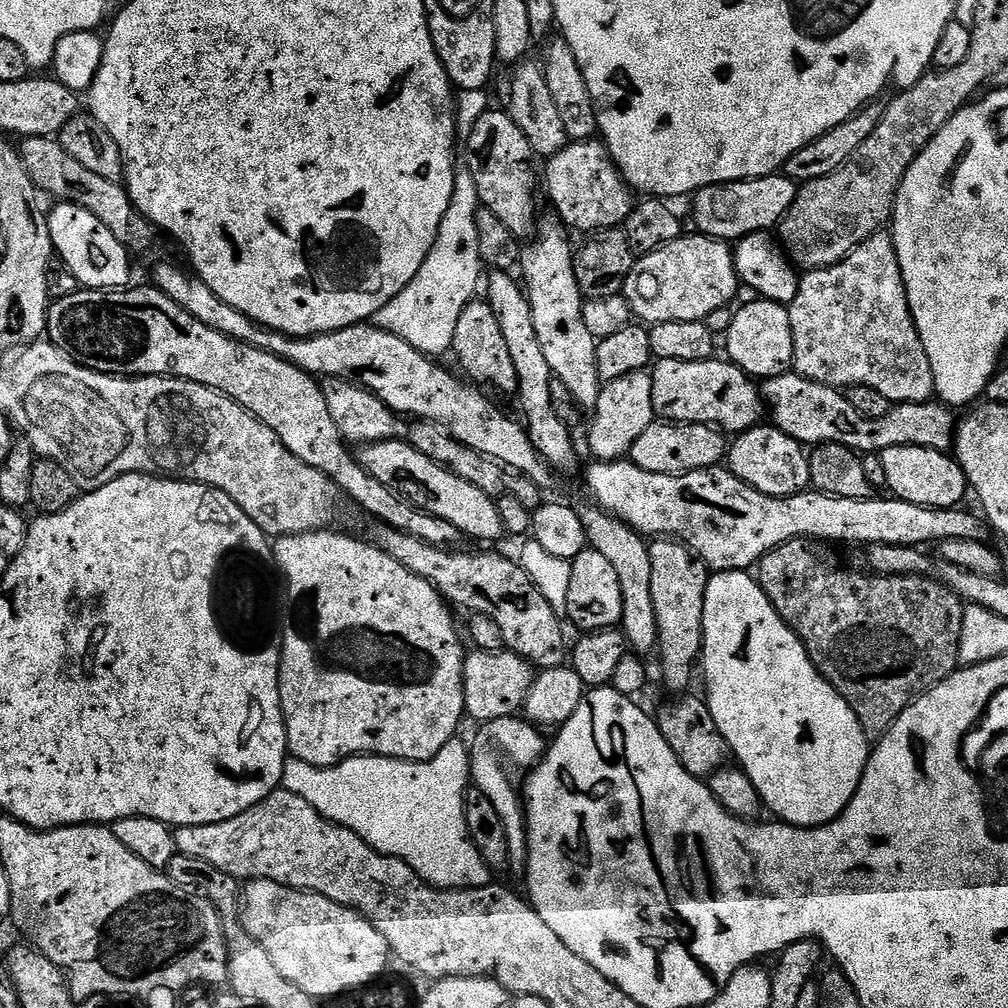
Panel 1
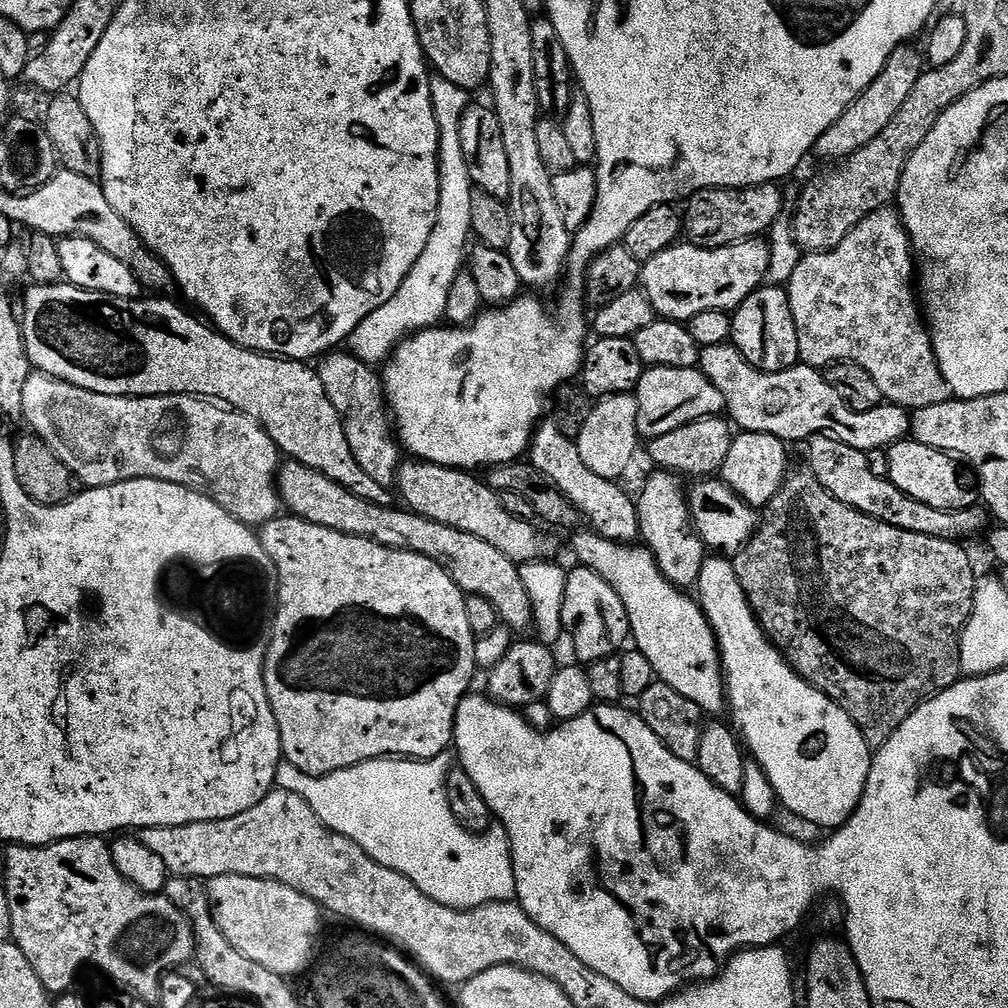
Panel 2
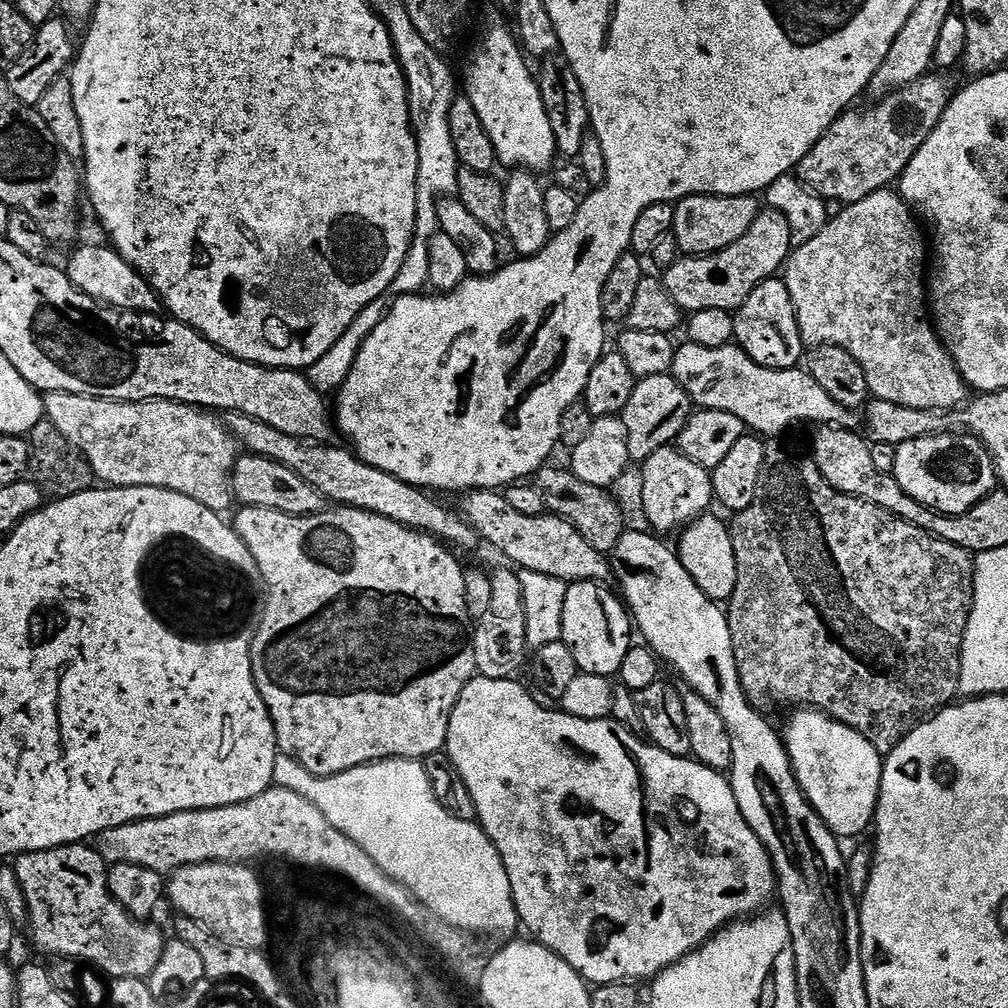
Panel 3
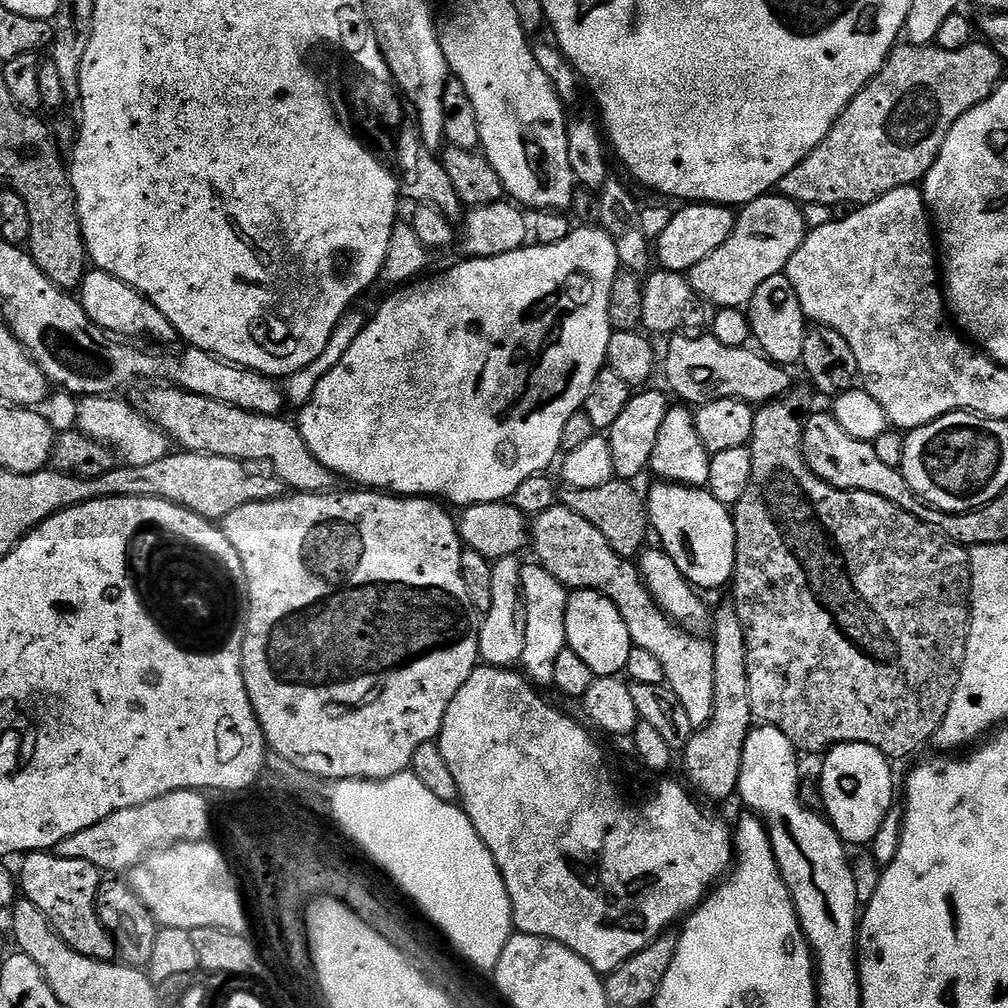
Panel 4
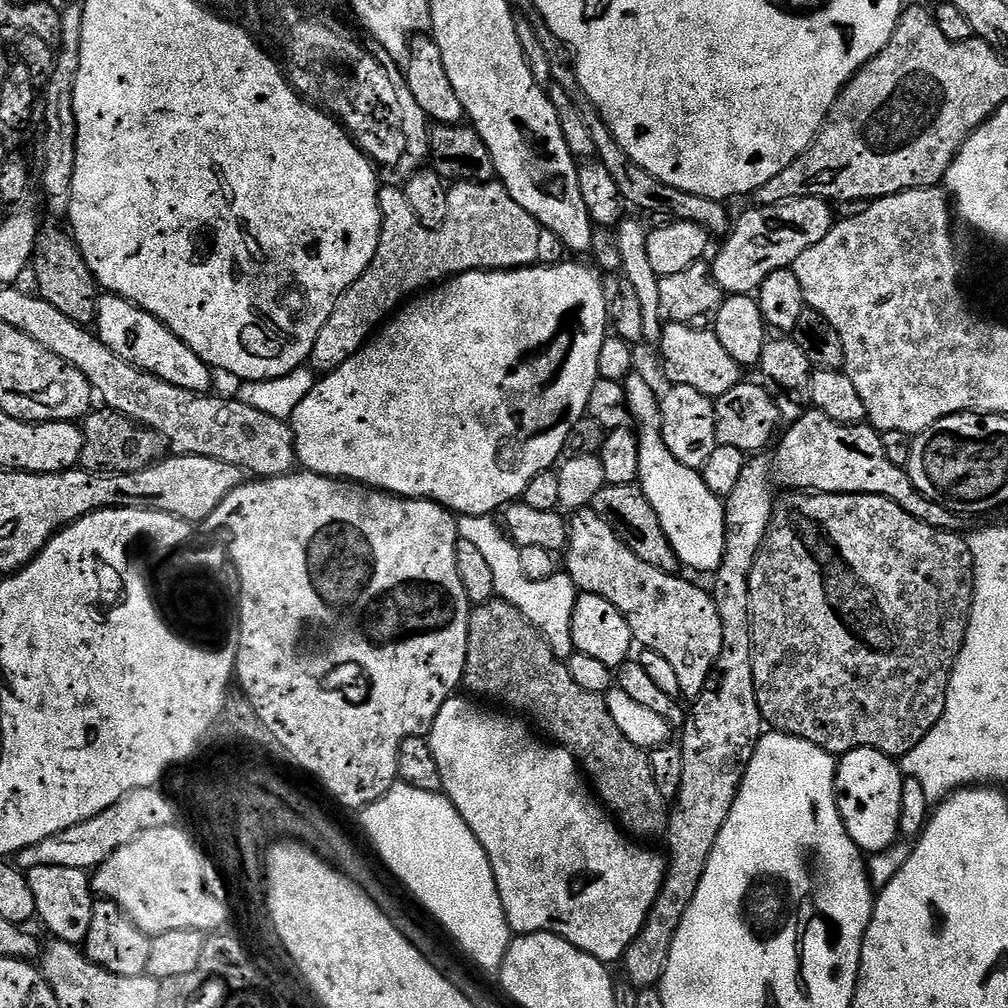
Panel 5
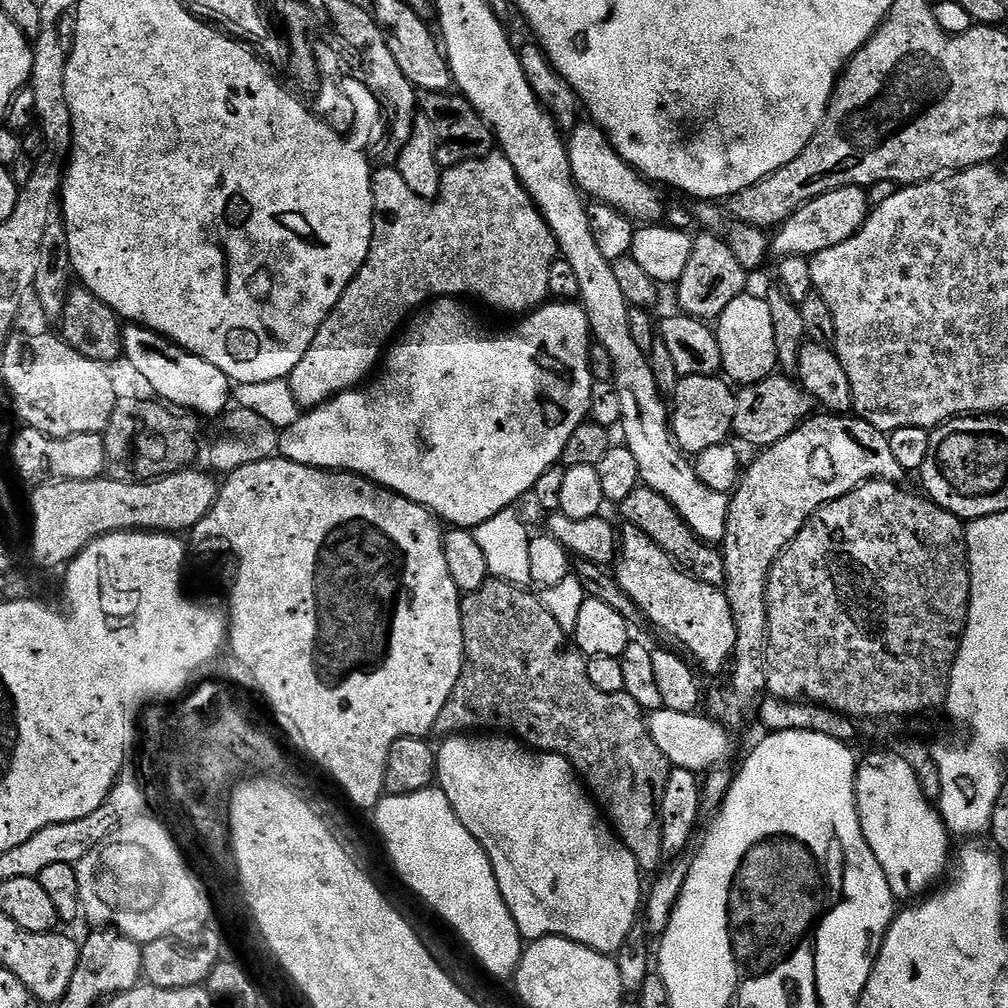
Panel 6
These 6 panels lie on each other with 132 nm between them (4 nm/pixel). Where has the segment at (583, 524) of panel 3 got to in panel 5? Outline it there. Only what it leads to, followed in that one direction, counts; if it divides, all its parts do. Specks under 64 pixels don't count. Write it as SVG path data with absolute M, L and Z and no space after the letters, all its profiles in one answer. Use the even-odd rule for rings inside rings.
M639 483L627 484L626 486L607 485L594 498L590 506L593 512L602 518L616 531L618 538L642 558L642 562L647 562L649 566L658 566L658 570L673 574L681 571L680 560L674 554L670 546L670 538L666 538L666 530L662 530L662 522L658 522L658 514L654 514L654 506L650 506L650 498L640 489Z

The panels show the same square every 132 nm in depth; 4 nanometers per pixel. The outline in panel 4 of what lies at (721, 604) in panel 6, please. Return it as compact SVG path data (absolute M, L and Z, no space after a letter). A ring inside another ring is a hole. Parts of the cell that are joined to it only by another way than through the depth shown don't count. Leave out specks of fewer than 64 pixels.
M557 506L546 510L546 514L535 517L530 524L530 548L536 551L535 559L541 568L545 568L558 582L562 582L569 590L585 588L601 592L614 606L618 606L618 614L622 614L622 622L626 622L626 630L630 630L630 638L635 647L642 650L650 650L658 662L662 662L662 674L664 683L674 694L678 694L678 702L682 702L682 707L686 709L686 714L690 718L690 726L694 730L705 728L710 722L710 714L714 714L714 650L711 639L704 640L695 631L689 630L676 623L660 609L656 599L650 594L647 584L644 582L640 569L627 556L620 556L602 538L598 526L586 522L586 518L574 514L574 510Z

